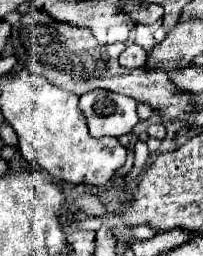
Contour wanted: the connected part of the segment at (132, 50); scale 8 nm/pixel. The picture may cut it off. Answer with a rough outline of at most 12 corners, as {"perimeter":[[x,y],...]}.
{"perimeter":[[130,44],[120,54],[120,66],[130,70],[146,64],[146,50]]}

